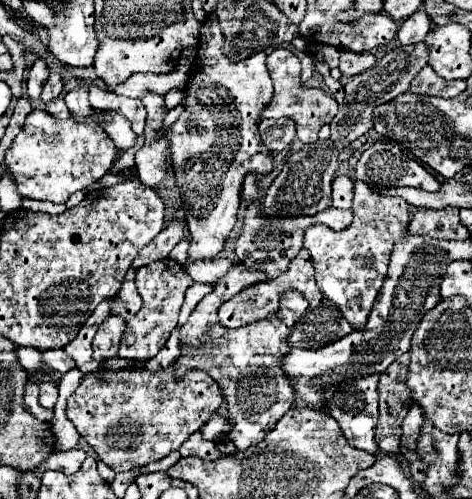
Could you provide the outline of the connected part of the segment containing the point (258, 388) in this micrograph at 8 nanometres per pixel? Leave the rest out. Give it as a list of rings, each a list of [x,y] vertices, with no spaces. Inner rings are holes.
[[[235,264],[233,270],[229,270],[221,280],[217,280],[215,288],[211,294],[207,294],[195,308],[195,312],[189,316],[187,324],[179,330],[179,344],[181,344],[181,354],[175,360],[175,376],[177,380],[183,380],[183,374],[193,370],[193,368],[201,368],[205,372],[209,372],[209,376],[221,386],[223,394],[225,394],[225,404],[227,404],[227,416],[229,416],[229,424],[233,424],[233,428],[229,430],[229,438],[235,442],[237,450],[247,450],[255,444],[259,444],[263,440],[263,436],[281,420],[281,416],[293,406],[295,402],[295,392],[293,386],[289,384],[289,380],[285,380],[285,372],[281,372],[281,356],[289,354],[289,332],[293,328],[293,324],[303,316],[303,312],[307,310],[307,300],[297,292],[297,290],[285,290],[279,298],[279,310],[273,316],[267,316],[265,320],[253,322],[253,324],[245,324],[241,328],[225,328],[219,324],[217,320],[217,312],[219,306],[225,304],[227,300],[231,300],[237,292],[241,292],[247,286],[259,284],[259,282],[267,282],[269,278],[265,278],[265,272],[257,272],[251,268],[245,268],[245,264]]]

